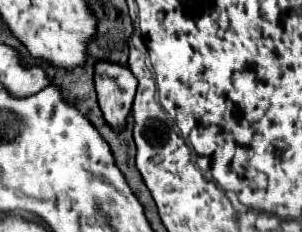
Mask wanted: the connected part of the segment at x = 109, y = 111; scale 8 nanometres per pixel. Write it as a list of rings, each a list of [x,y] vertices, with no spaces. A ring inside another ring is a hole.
[[[98,61],[94,65],[94,85],[104,119],[116,131],[120,131],[126,123],[136,93],[134,75],[130,73],[128,67],[110,61]]]

